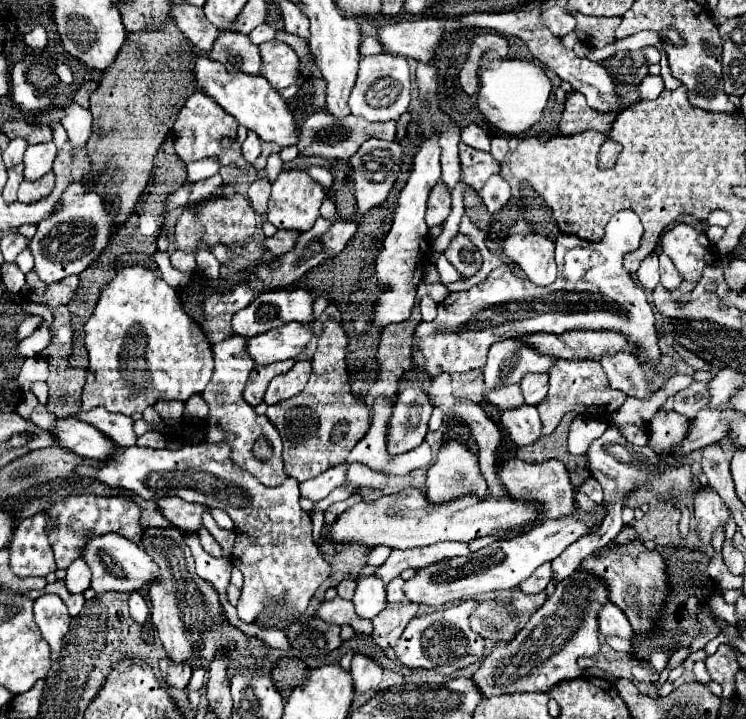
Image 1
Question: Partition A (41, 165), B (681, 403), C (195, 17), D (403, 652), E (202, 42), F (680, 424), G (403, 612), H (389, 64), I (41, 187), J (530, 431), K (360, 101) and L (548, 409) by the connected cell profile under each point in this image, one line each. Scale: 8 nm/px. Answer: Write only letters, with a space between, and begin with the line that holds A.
A
B
C E
D
F
G
H K
I
J
L

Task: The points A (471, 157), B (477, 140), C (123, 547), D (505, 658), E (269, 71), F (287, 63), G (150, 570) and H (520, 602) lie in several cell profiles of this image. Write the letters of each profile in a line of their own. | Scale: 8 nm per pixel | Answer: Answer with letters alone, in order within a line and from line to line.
A
B
C G
D
E F
H

